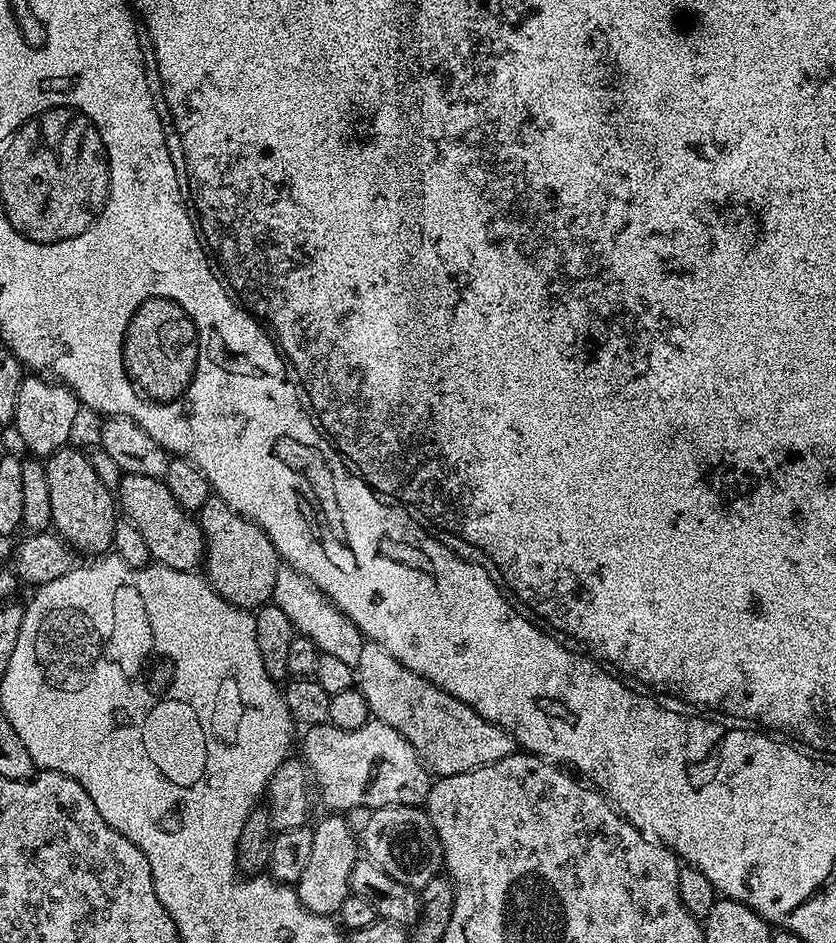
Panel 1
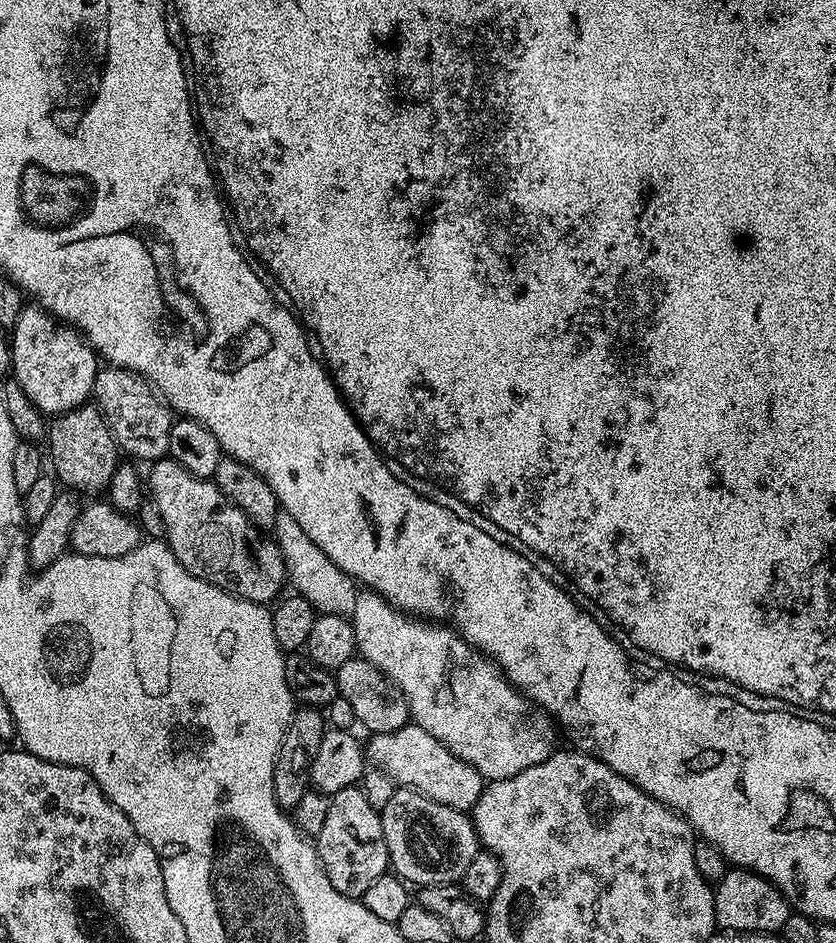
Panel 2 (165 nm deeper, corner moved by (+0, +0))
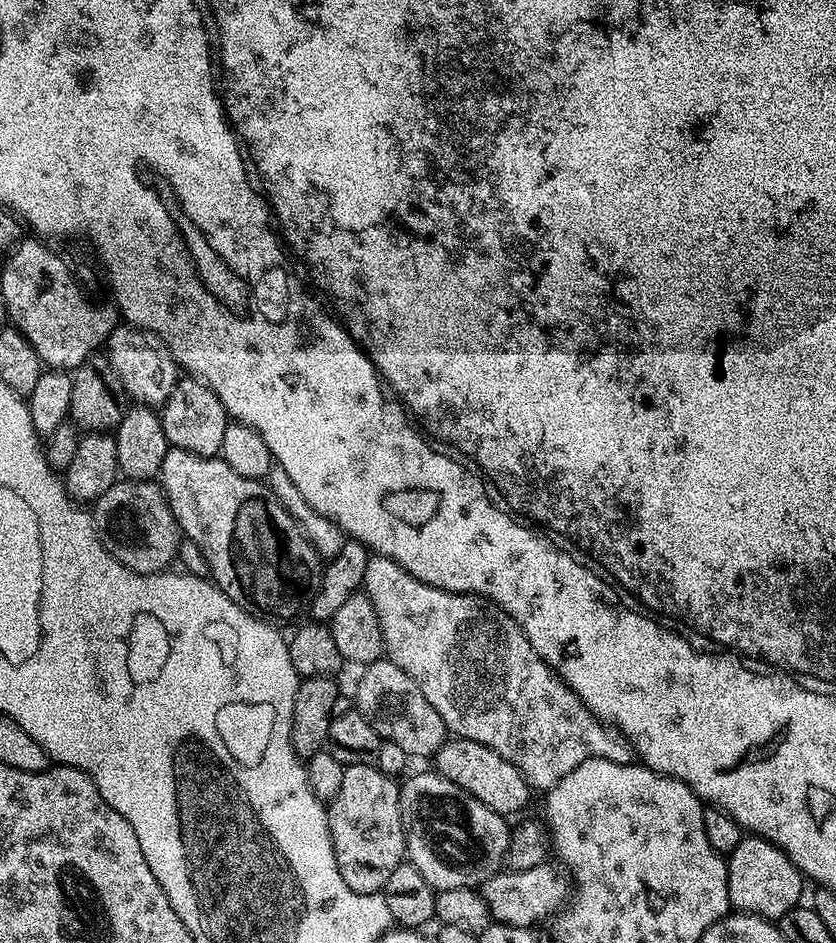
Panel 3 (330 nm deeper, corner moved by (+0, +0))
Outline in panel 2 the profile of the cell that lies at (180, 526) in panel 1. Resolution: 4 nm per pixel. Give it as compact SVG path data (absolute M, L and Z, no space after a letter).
M171 458L157 460L151 468L152 473L146 476L146 488L158 504L164 523L163 539L174 558L190 574L218 586L223 592L271 605L286 588L283 556L275 541L218 490L215 480L198 478Z

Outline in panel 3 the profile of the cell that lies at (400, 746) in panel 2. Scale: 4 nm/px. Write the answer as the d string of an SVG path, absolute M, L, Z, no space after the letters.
M449 738L436 752L434 763L435 771L440 775L450 778L450 782L502 817L512 818L515 812L522 811L528 804L530 789L526 778L516 766L506 762L502 754L494 754L494 750L490 750L490 746L482 746L482 742Z

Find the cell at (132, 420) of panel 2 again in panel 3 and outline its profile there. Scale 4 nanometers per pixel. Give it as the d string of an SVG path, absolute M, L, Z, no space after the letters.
M127 322L117 323L115 330L108 336L106 355L112 363L115 379L118 384L120 379L125 394L132 402L162 406L168 401L178 379L178 365L172 359L172 353L153 332L144 332Z

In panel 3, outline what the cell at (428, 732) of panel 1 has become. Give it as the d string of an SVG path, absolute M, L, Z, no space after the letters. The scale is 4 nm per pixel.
M375 554L368 557L366 578L362 590L368 595L370 602L374 602L374 610L380 619L380 629L382 630L387 659L395 662L402 670L406 670L406 674L410 674L410 678L414 678L414 682L422 690L422 694L426 694L426 702L430 702L430 706L434 706L434 710L438 710L438 714L444 725L447 726L449 733L462 740L482 742L482 746L490 746L490 750L494 750L494 754L502 754L502 758L506 758L506 762L516 766L523 774L529 789L555 788L558 782L562 782L562 778L566 778L566 774L570 774L570 770L574 770L574 766L582 766L582 762L586 762L590 758L606 758L610 762L618 762L619 764L633 763L632 745L617 735L611 727L606 726L604 721L600 720L584 705L582 698L578 698L578 694L574 694L574 690L570 690L570 686L566 686L566 682L560 679L553 672L551 666L536 653L534 646L530 646L530 642L518 626L518 622L514 618L510 618L510 614L506 614L503 608L493 604L491 600L487 600L484 596L447 592L441 588L435 588L411 576L405 568L398 566L398 562Z

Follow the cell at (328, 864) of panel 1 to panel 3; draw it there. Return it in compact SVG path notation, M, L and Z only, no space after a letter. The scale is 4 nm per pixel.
M375 763L347 765L342 787L327 805L330 838L342 882L358 894L383 893L386 878L405 859L404 827L400 813L400 784Z

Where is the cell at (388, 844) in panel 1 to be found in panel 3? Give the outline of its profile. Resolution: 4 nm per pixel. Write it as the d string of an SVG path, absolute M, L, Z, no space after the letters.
M414 772L400 784L407 863L412 864L437 892L484 884L495 872L501 871L505 863L509 821L439 772Z

